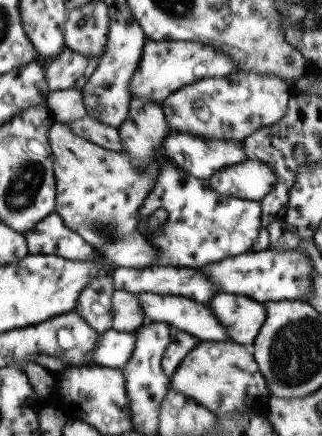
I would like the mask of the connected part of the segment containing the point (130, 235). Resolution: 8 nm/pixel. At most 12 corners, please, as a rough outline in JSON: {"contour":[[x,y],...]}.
{"contour":[[47,130],[55,212],[114,267],[161,266],[138,211],[168,161]]}

